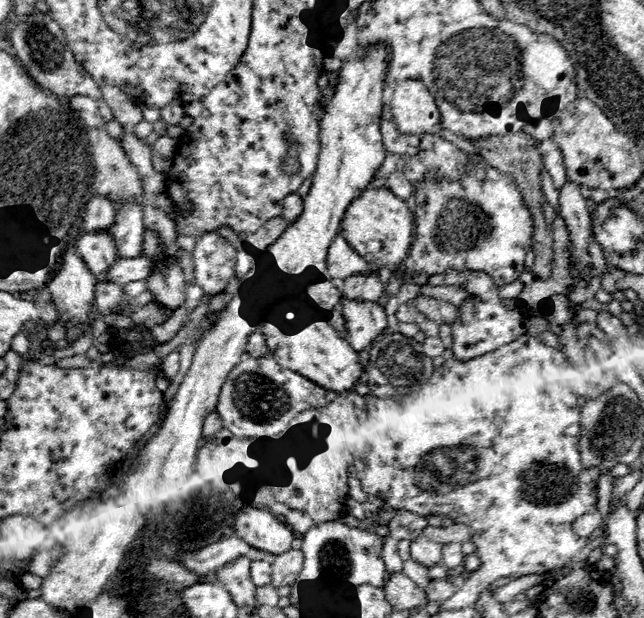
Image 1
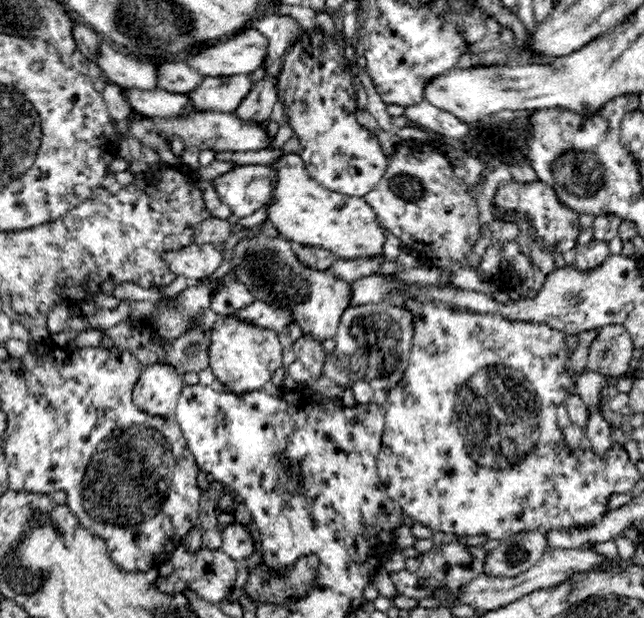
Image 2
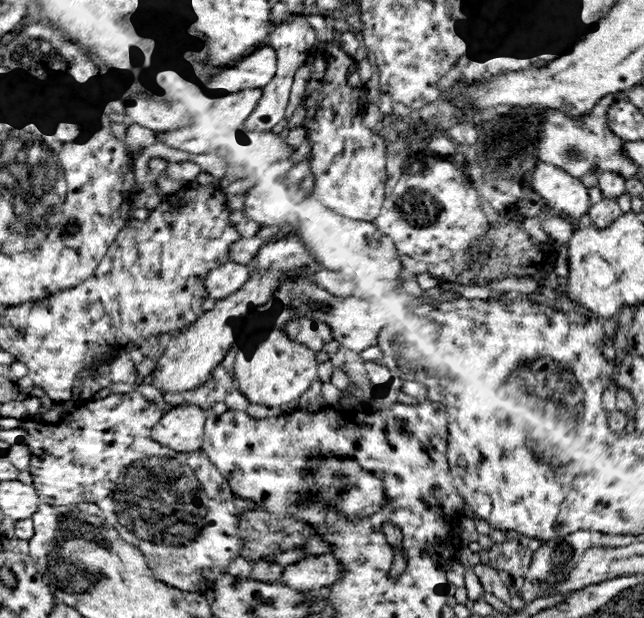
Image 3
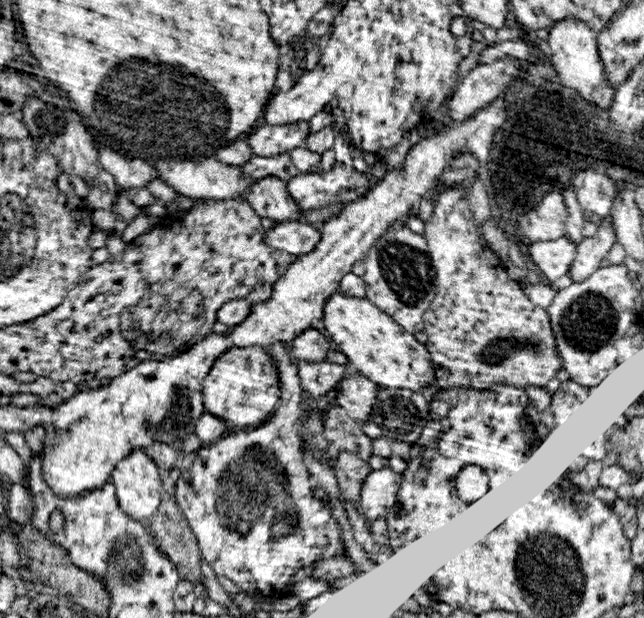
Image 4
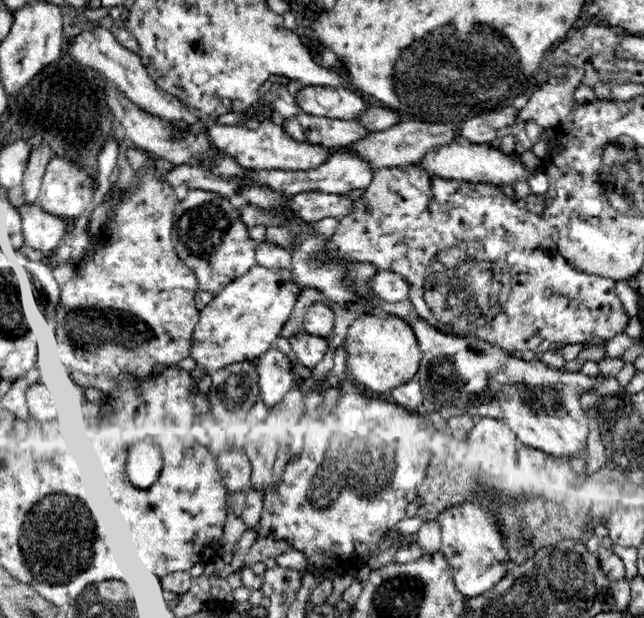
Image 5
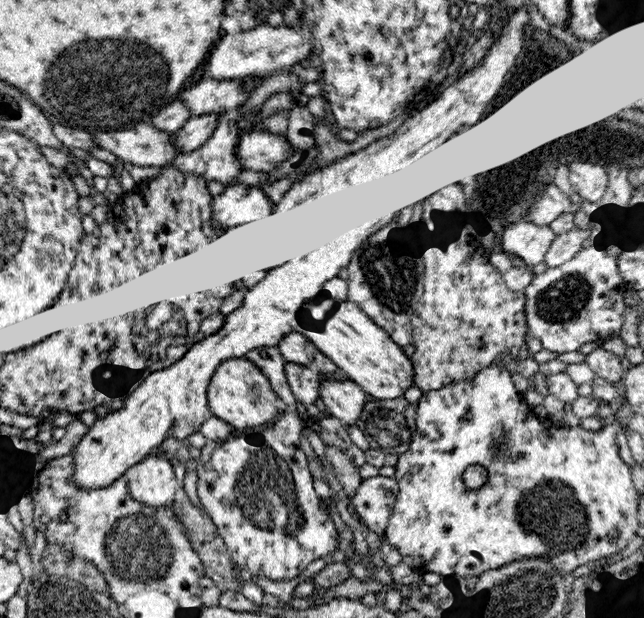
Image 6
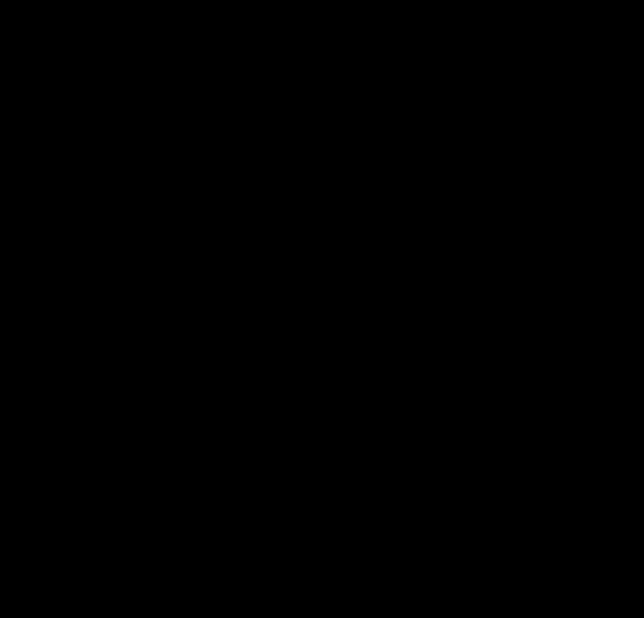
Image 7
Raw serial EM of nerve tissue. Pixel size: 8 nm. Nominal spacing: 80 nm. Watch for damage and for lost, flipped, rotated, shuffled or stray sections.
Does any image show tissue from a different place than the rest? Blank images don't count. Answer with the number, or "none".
none

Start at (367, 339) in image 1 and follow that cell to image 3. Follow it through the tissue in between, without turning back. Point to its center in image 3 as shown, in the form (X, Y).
(355, 322)

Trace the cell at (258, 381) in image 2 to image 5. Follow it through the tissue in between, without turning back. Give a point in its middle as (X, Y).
(382, 351)

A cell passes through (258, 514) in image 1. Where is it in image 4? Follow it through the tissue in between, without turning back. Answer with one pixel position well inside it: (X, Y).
(553, 258)

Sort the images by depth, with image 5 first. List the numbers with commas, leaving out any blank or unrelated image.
5, 4, 6, 1, 3, 2

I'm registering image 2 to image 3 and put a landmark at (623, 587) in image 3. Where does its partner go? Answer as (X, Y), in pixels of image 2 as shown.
(585, 593)

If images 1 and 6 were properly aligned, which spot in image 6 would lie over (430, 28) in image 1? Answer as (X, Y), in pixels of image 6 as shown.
(87, 515)

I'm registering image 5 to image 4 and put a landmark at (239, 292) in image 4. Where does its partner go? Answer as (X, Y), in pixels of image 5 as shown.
(396, 264)

